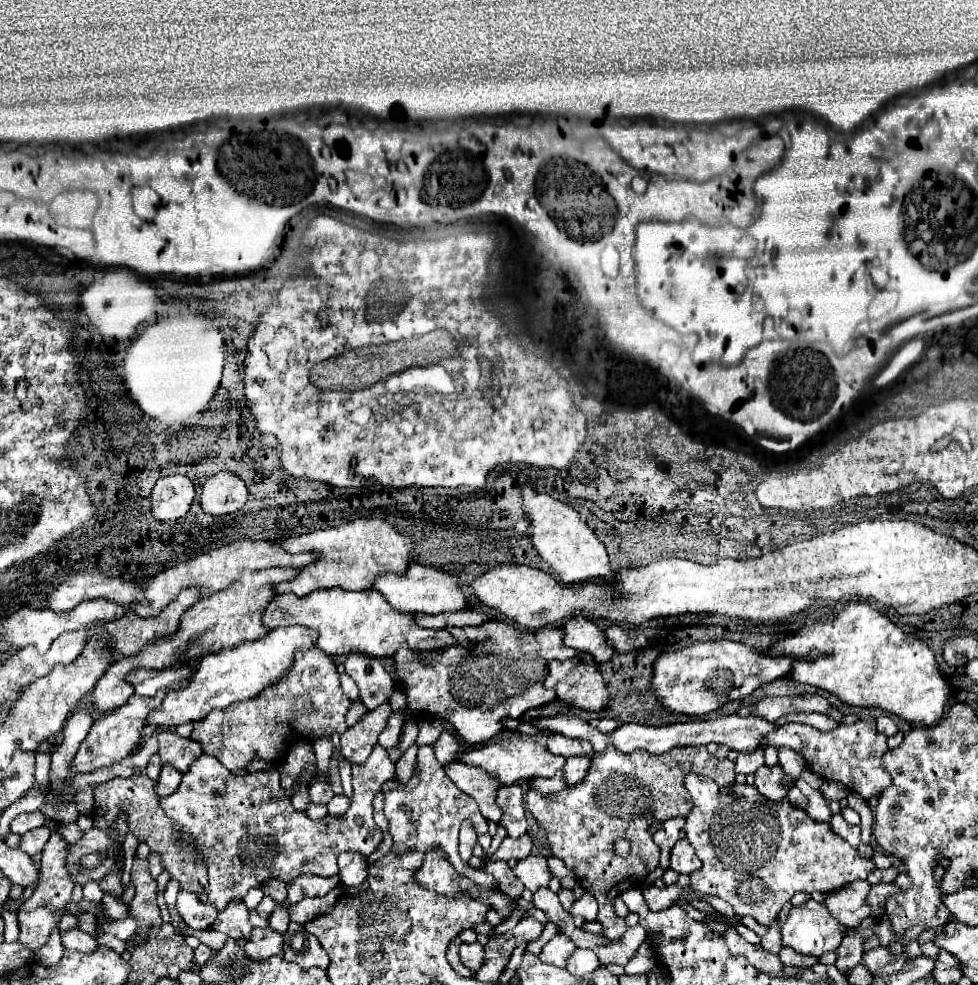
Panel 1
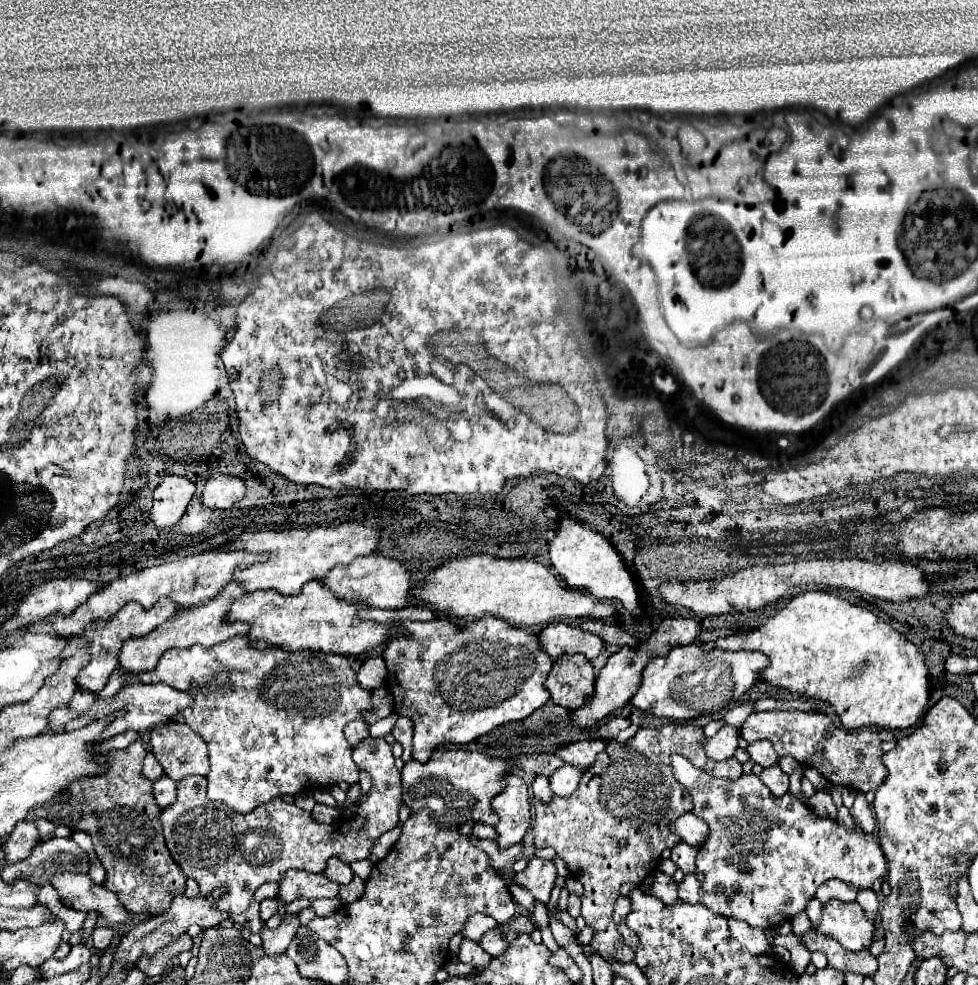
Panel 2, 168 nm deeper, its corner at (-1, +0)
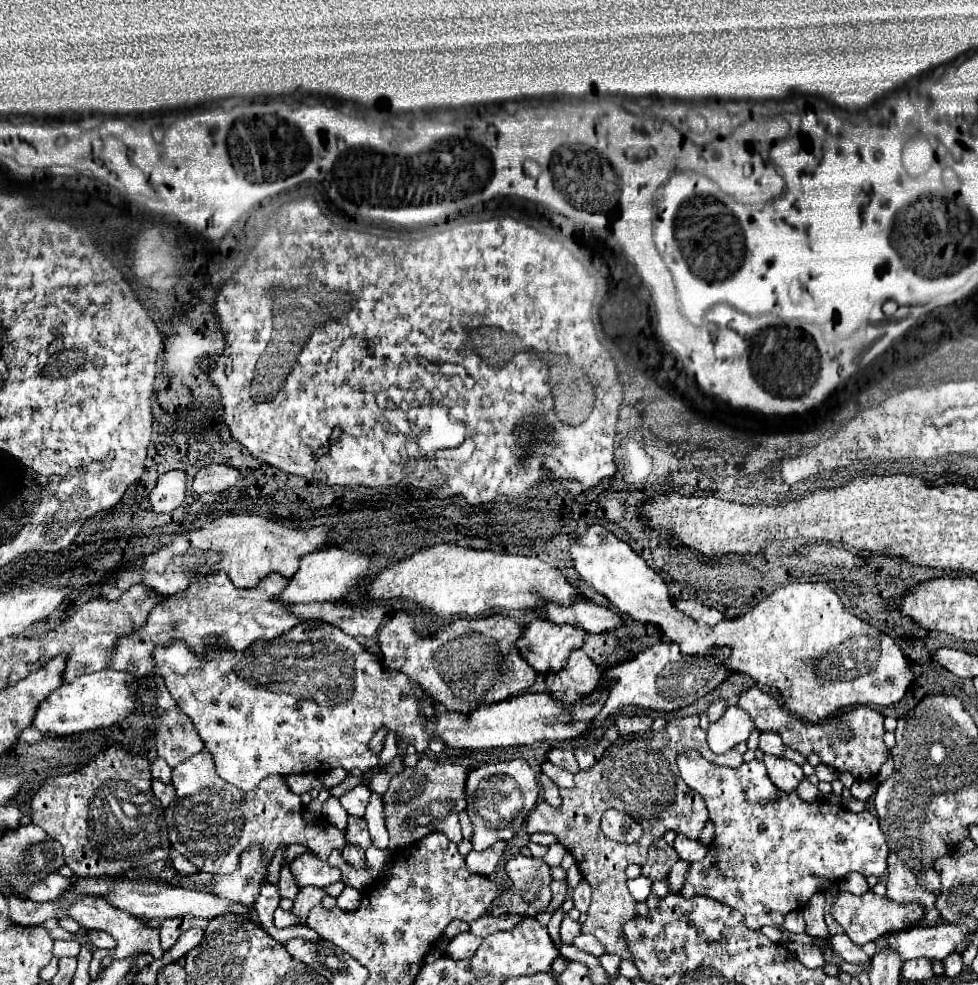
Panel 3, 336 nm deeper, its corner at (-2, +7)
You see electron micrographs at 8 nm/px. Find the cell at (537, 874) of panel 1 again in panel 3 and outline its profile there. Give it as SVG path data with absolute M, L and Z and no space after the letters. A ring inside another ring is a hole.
M517 852L507 860L505 872L513 882L515 892L507 902L499 904L499 908L495 910L497 914L511 910L525 916L537 916L549 906L551 876L549 866L541 858L523 856Z

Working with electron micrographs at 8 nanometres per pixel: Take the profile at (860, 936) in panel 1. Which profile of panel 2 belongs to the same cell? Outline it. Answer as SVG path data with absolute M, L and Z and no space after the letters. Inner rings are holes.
M862 889L860 893L858 893L858 905L864 909L864 913L870 917L870 919L874 919L876 921L876 917L878 917L878 911L880 911L880 899L874 895L874 891L872 889Z

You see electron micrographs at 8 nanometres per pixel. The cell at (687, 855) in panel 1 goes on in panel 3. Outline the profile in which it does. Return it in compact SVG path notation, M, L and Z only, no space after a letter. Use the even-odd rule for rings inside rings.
M677 836L675 842L673 842L673 848L677 850L679 858L685 860L685 862L695 862L695 860L701 860L707 852L707 848L699 842L699 840L691 840L691 838L685 838L685 836Z

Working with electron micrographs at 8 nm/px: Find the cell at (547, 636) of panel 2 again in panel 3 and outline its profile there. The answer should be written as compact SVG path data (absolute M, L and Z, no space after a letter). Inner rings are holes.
M535 618L515 646L537 674L557 672L565 668L569 652L581 648L583 636L585 632L575 630L569 624L559 626L549 620Z

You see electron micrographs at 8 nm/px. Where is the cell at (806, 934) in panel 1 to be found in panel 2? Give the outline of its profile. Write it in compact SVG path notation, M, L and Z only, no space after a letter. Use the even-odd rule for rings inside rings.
M830 899L822 905L822 917L816 925L816 933L838 941L846 951L862 951L872 945L876 925L864 917L856 901L844 903Z

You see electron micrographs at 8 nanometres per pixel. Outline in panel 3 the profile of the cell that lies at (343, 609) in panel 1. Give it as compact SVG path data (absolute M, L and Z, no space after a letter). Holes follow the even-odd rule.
M221 572L199 576L189 584L187 590L167 596L163 602L159 602L149 612L143 628L117 638L113 654L109 654L109 668L129 672L131 676L129 682L133 682L135 686L141 686L145 680L157 674L153 650L157 646L169 646L173 640L183 640L189 646L189 650L197 656L207 654L205 640L209 636L217 638L217 646L229 648L229 650L245 650L255 640L273 640L275 636L305 622L303 618L289 614L287 604L273 600L273 596L277 596L285 586L287 586L287 578L275 572L265 576L257 586L247 590L235 588L229 582L229 578Z

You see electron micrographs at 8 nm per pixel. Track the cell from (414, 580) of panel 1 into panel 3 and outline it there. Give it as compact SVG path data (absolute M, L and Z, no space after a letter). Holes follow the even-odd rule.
M325 548L307 554L299 562L299 570L289 580L287 588L277 596L285 604L311 604L311 602L335 602L353 588L361 588L369 578L371 560L361 554L349 554L341 548Z

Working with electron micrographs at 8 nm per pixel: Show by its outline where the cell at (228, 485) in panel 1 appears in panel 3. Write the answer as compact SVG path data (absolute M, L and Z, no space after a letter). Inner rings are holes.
M209 464L203 466L197 476L193 478L193 492L197 494L205 494L205 492L223 492L231 486L235 486L235 482L239 480L239 470L231 468L227 464Z

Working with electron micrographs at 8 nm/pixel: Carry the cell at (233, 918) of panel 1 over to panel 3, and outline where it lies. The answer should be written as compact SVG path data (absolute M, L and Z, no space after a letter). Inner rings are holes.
M281 846L275 853L274 858L269 866L269 872L264 880L271 882L272 884L277 884L281 870L284 866L284 854L287 850L287 846Z

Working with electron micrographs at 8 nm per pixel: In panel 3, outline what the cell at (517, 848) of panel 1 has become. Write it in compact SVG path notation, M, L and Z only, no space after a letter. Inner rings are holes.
M495 842L491 848L487 848L483 852L471 850L465 856L465 866L467 866L467 870L471 870L471 874L489 876L495 870L495 866L497 866L503 850L505 850L505 842Z

